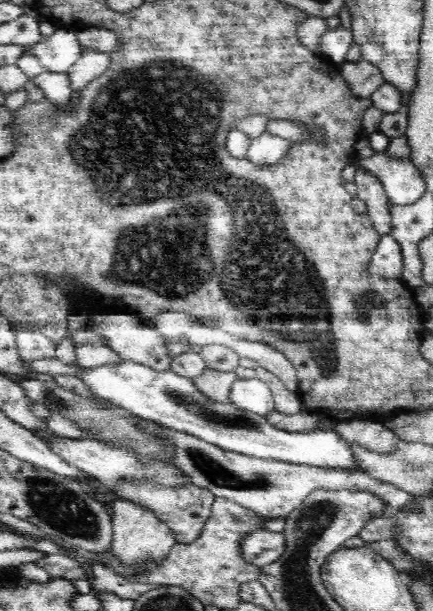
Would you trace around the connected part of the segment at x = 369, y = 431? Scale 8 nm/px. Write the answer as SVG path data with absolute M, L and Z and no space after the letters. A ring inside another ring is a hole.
M381 419L336 422L332 425L331 431L337 432L346 441L354 441L378 453L391 453L400 440L388 427L386 420Z

